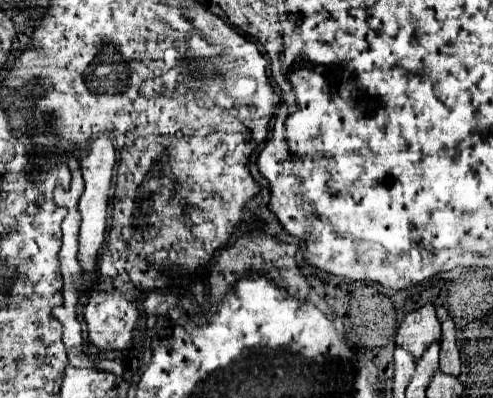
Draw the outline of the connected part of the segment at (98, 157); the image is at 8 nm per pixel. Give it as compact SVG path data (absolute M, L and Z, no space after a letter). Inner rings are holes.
M106 133L96 135L96 139L92 139L88 155L80 161L82 167L82 175L84 175L84 183L86 189L80 197L78 209L82 215L82 223L80 223L80 235L78 235L78 263L86 273L88 281L96 281L96 275L92 273L92 269L96 269L96 259L98 259L98 249L104 243L104 233L106 233L106 209L108 209L108 193L110 193L110 185L112 185L112 169L116 165L116 149L112 145L112 139Z

